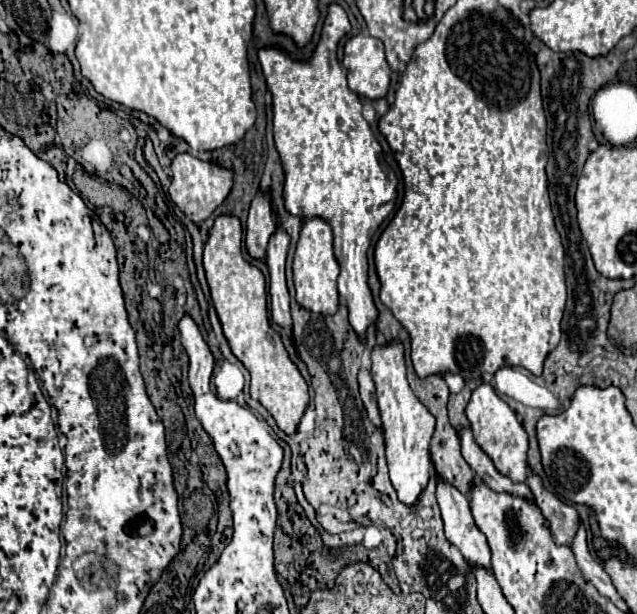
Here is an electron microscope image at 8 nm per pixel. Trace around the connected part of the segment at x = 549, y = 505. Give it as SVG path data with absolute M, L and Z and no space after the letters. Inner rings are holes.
M531 474L527 480L527 486L531 488L535 496L535 504L543 512L545 520L549 522L549 530L553 534L555 544L571 546L571 536L575 536L575 528L579 528L579 514L571 504L561 502L555 494L543 488L541 478L537 474Z

